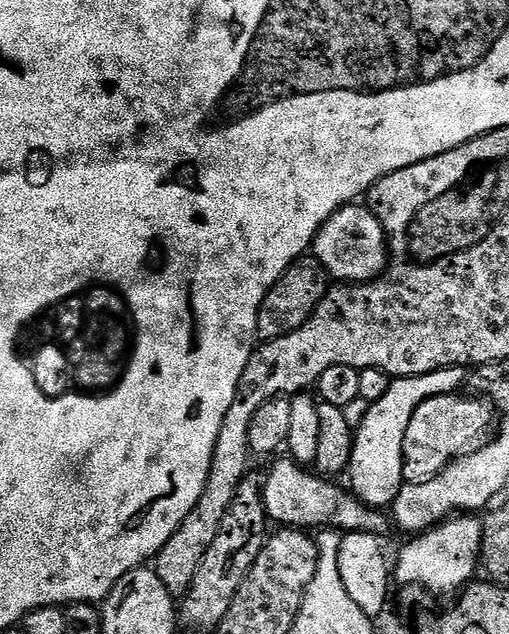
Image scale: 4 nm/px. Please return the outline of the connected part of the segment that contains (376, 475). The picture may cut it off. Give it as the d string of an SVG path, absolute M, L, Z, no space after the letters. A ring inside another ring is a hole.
M443 367L434 373L411 375L410 378L393 378L381 400L369 404L362 422L357 424L351 451L351 464L347 469L349 488L357 499L368 507L386 509L396 500L404 485L404 454L402 444L410 418L423 401L435 396L457 394L466 384L469 368Z

